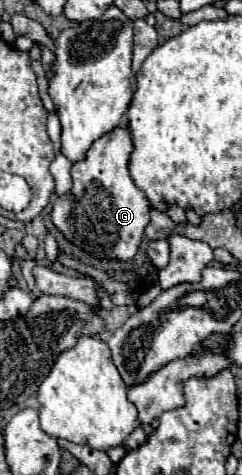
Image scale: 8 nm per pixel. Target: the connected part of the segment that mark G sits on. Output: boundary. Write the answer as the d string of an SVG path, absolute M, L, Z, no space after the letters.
M118 126L98 138L86 154L86 160L72 166L72 188L56 198L50 212L52 224L64 238L98 260L134 260L144 238L144 228L150 222L148 200L130 180L130 148L130 132L126 132L126 126Z

